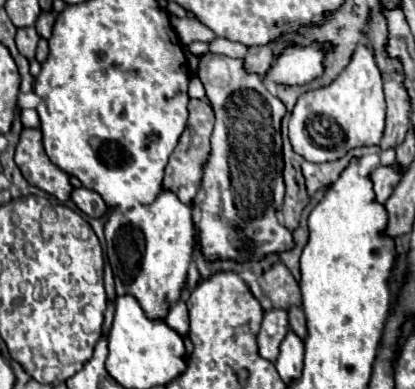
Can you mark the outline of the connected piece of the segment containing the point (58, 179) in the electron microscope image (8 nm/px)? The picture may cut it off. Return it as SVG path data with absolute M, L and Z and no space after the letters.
M26 127L20 134L20 143L16 147L16 165L28 183L44 189L54 195L58 201L70 199L70 175L58 165L54 165L42 147L42 133L39 128Z

